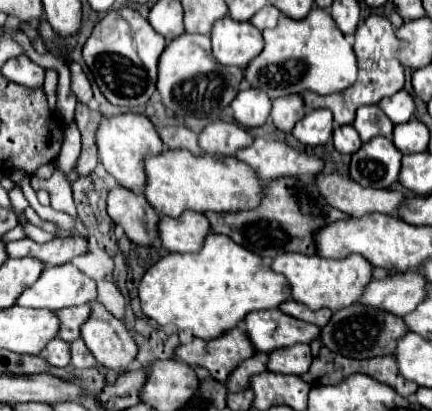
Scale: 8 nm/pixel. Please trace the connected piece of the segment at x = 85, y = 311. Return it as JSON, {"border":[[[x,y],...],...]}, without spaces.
{"border":[[[89,304],[83,306],[73,306],[73,308],[63,308],[57,312],[59,320],[61,320],[61,330],[59,330],[59,338],[63,338],[65,342],[73,342],[77,338],[81,338],[81,322],[85,322],[85,318],[89,318]]]}

